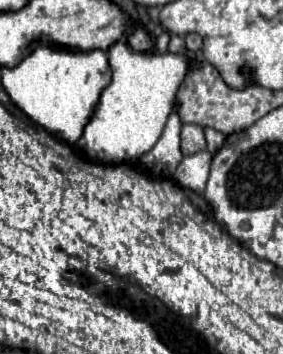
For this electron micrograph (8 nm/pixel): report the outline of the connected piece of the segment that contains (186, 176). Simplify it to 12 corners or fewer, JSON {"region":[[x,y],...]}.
{"region":[[213,154],[185,156],[173,180],[203,194]]}

